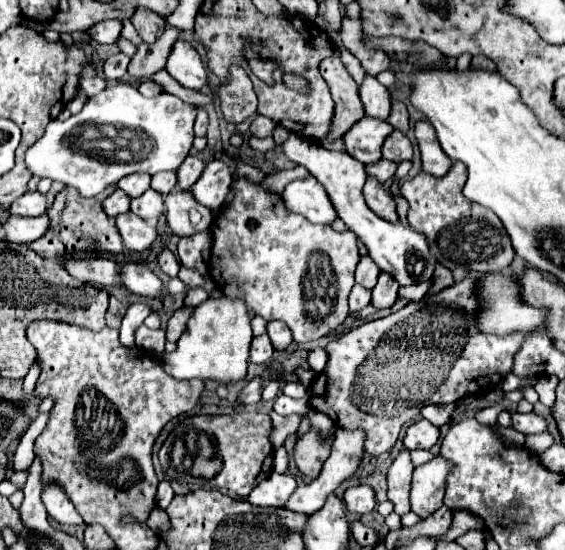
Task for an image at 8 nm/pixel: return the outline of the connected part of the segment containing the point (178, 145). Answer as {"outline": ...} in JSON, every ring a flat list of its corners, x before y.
{"outline":[[116,82,110,84,104,92,88,98,84,108,68,120,52,120,44,136,26,150,26,164,34,176,52,178,56,182,62,182,64,186,76,188,82,196,92,198,100,194,106,186,116,184,120,178,134,172,156,174,164,170,178,170,178,166,184,162,192,148,194,118,196,108,168,92,160,92,154,98,146,98,138,92,136,86]]}

